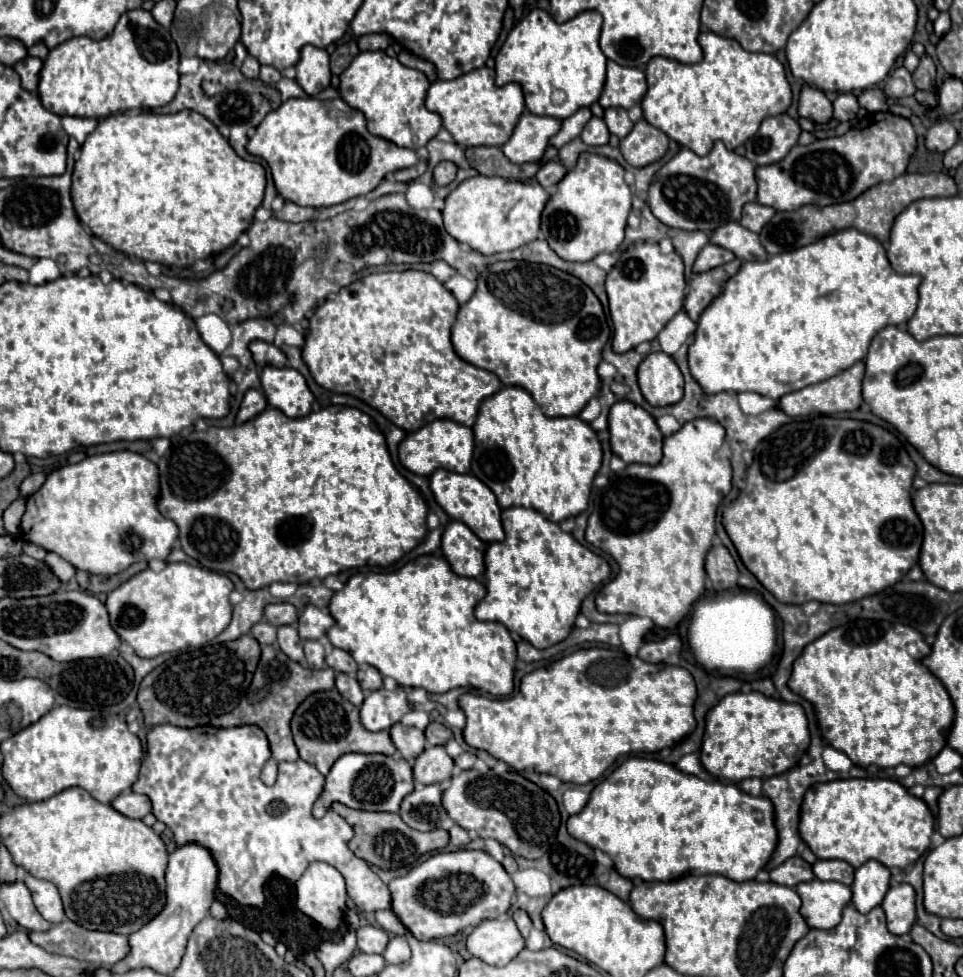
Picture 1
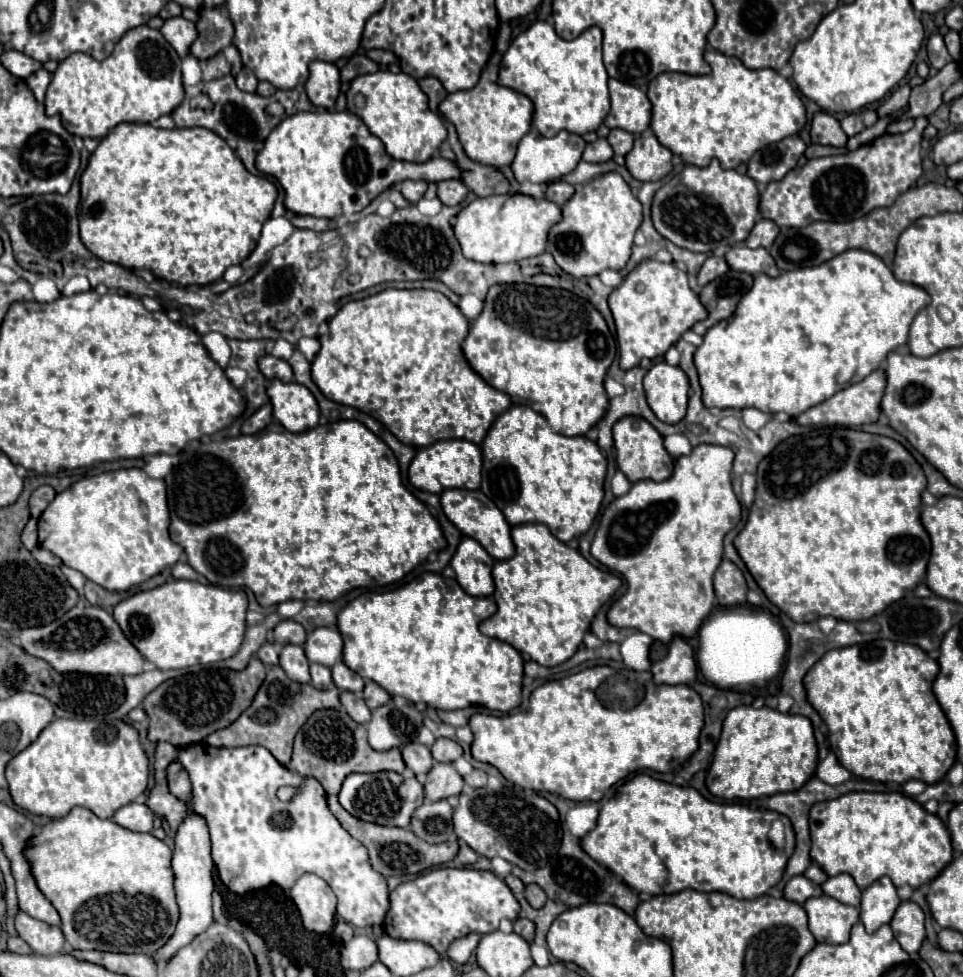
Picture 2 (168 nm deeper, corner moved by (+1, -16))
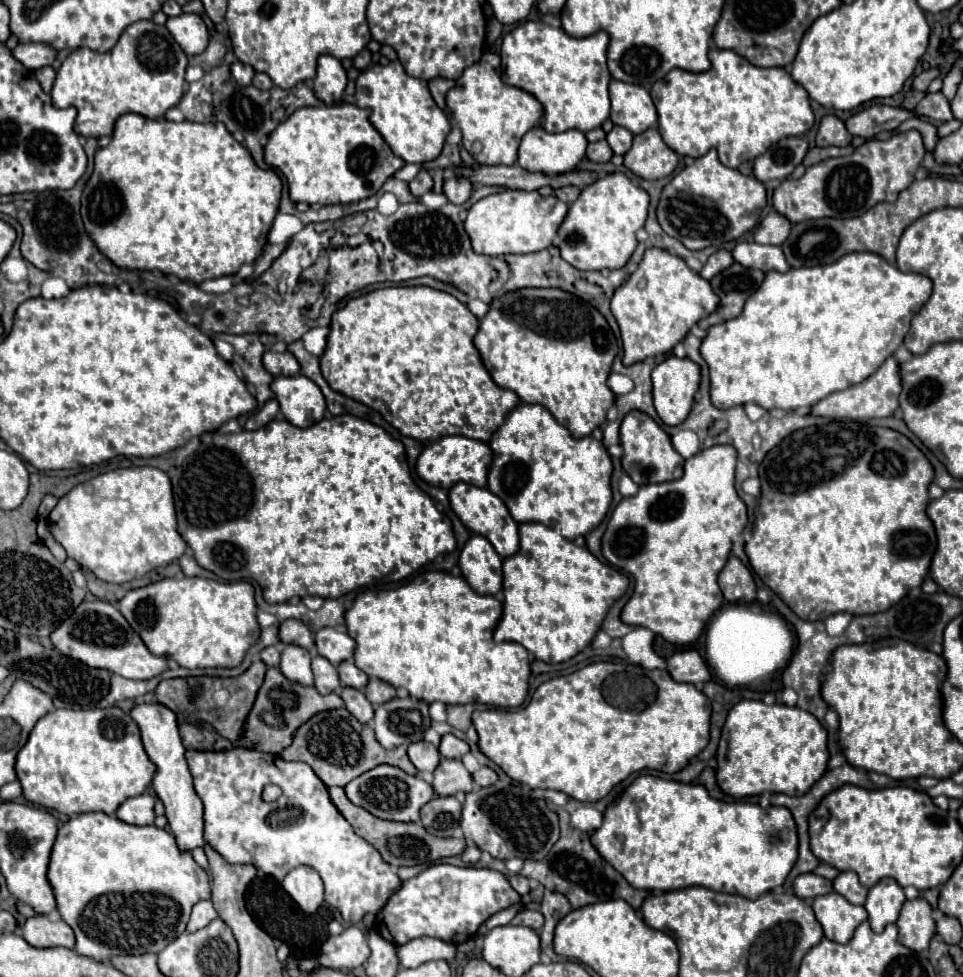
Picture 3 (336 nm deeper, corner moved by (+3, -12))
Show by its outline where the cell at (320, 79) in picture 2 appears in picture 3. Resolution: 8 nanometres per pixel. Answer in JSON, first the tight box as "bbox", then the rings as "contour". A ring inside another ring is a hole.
{"bbox":[314,56,348,104],"contour":[[[320,56],[318,58],[318,74],[314,78],[314,94],[324,104],[340,102],[348,76],[342,62],[334,56]]]}

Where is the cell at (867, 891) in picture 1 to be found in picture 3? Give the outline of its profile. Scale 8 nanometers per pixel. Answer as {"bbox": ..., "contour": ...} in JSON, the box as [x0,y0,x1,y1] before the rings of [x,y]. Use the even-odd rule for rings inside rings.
{"bbox":[864,878,906,932],"contour":[[[884,878],[876,886],[872,886],[868,892],[868,900],[864,904],[872,930],[882,932],[886,924],[896,922],[904,902],[906,902],[904,890],[902,886],[896,884],[896,880]]]}

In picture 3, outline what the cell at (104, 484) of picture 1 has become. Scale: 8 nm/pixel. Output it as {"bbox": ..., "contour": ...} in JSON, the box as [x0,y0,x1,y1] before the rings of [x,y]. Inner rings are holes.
{"bbox":[48,468,188,584],"contour":[[[118,468],[78,484],[62,496],[48,518],[52,536],[66,548],[80,568],[94,572],[104,582],[124,584],[146,576],[150,570],[178,560],[188,544],[178,534],[172,484],[164,470]]]}

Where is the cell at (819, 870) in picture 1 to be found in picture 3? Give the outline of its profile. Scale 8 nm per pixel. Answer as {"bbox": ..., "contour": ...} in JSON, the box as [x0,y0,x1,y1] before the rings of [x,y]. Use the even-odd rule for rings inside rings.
{"bbox":[834,872,868,904],"contour":[[[842,872],[834,880],[834,890],[838,894],[842,894],[852,904],[864,904],[866,902],[866,896],[868,896],[868,888],[858,882],[856,872]]]}

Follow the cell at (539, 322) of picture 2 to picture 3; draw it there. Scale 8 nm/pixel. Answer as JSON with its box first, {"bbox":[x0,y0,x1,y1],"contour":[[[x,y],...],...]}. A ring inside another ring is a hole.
{"bbox":[474,288,618,436],"contour":[[[524,288],[518,292],[508,292],[490,302],[490,312],[480,320],[478,334],[474,338],[486,370],[492,380],[506,390],[518,394],[526,404],[540,404],[552,412],[552,416],[572,432],[572,436],[588,436],[606,420],[608,408],[614,404],[616,396],[608,388],[606,380],[612,362],[618,354],[618,342],[606,318],[588,302],[576,298],[558,288]]]}

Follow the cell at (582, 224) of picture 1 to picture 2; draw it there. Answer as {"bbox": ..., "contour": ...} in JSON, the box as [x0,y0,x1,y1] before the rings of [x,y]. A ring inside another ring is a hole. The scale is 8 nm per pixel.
{"bbox":[546,172,642,278],"contour":[[[608,172],[580,186],[562,206],[562,220],[550,228],[546,252],[574,278],[596,276],[606,268],[622,270],[630,258],[634,232],[640,222],[642,204],[618,172]]]}

